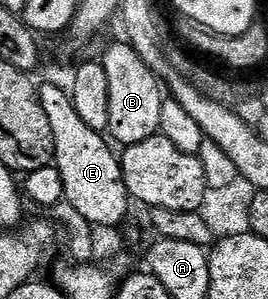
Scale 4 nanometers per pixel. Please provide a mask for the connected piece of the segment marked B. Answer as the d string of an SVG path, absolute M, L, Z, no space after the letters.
M126 43L109 46L107 54L101 57L101 63L109 79L107 129L110 140L120 141L120 146L126 147L156 136L161 130L161 107L165 100L165 93L155 72L145 64L141 55L137 55L137 51L133 51L133 47Z

